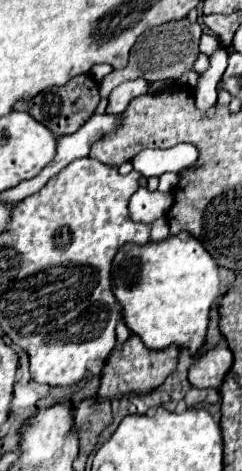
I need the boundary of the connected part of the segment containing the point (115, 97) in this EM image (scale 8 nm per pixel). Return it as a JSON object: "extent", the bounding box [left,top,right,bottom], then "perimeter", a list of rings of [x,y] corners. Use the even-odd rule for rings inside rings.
{"extent":[106,79,150,115],"perimeter":[[[136,79],[136,81],[126,81],[122,85],[118,85],[116,89],[112,89],[110,93],[110,103],[106,107],[108,115],[120,115],[126,111],[126,107],[130,105],[130,101],[138,95],[148,93],[150,83],[146,79]]]}

